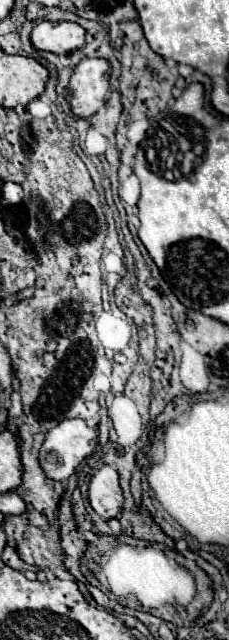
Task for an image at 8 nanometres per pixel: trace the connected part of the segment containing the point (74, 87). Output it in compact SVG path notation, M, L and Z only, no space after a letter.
M83 58L69 82L69 102L77 118L89 118L105 108L111 64L105 58Z

